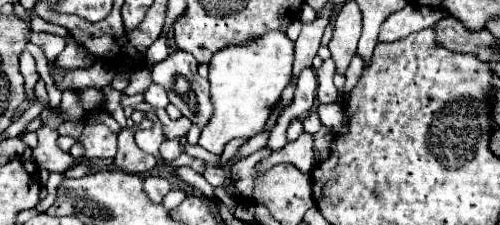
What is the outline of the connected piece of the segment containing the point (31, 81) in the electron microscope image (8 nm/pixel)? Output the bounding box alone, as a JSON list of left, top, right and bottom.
[21,51,39,101]

